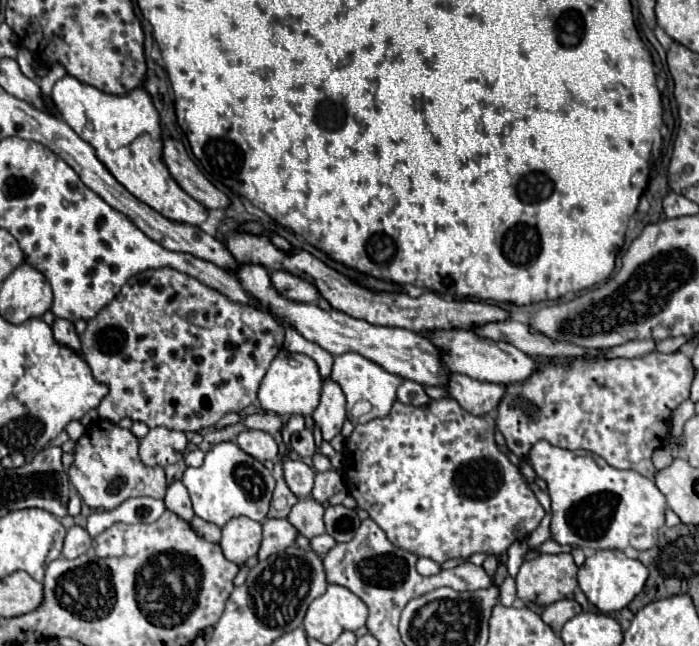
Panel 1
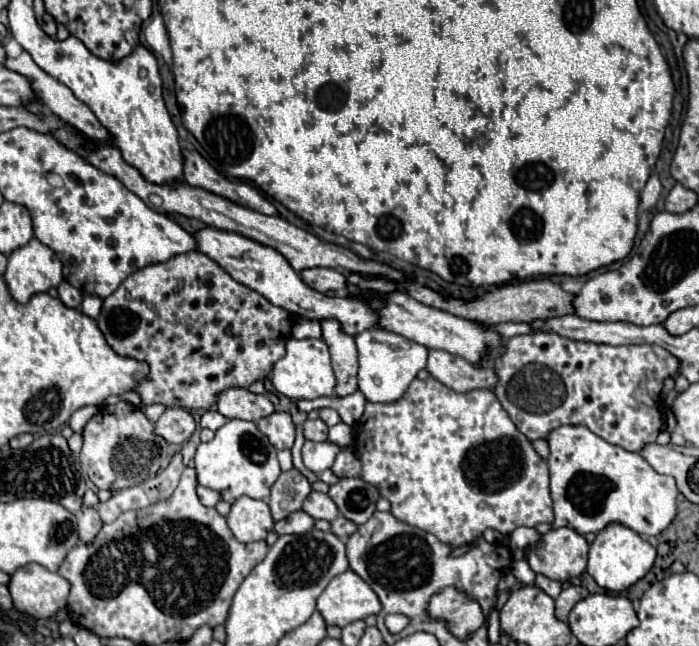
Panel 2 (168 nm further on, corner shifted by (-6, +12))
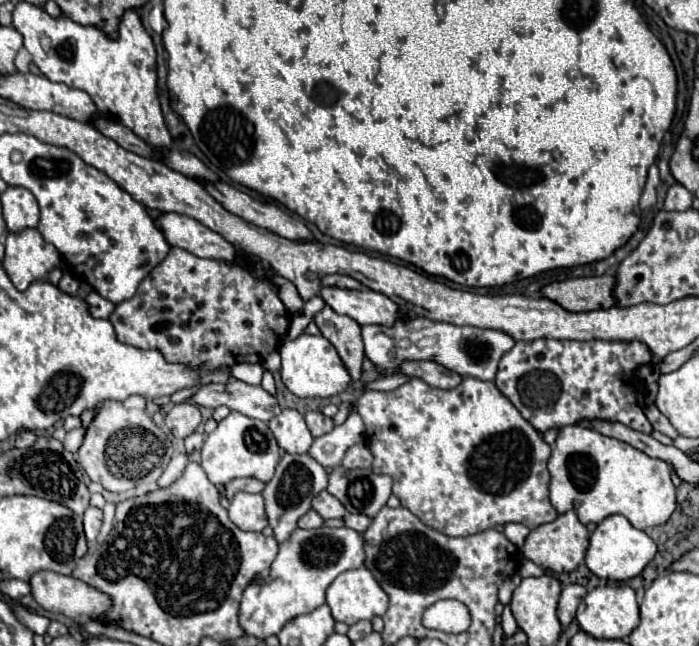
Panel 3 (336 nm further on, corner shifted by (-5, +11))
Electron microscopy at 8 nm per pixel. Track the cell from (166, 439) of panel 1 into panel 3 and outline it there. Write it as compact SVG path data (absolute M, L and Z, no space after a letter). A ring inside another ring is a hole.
M190 403L174 405L164 417L166 427L172 431L174 437L180 437L180 439L194 433L196 427L200 425L200 421L202 421L202 415L200 415L198 407L190 405Z

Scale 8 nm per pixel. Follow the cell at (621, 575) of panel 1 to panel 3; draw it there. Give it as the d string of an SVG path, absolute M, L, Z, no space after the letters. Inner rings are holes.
M610 515L590 535L590 547L586 551L586 565L598 579L626 583L640 575L644 567L654 559L656 543L640 529L632 527L624 515Z

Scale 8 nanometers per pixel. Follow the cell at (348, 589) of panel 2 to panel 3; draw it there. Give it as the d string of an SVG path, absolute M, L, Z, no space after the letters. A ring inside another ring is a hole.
M364 567L344 571L338 575L326 591L326 605L336 621L354 625L360 619L372 619L384 615L388 609L388 597Z

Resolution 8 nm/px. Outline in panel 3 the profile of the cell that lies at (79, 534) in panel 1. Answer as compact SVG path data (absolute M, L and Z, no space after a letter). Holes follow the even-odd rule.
M88 507L84 513L84 531L86 531L86 539L88 543L94 543L98 537L102 525L102 511L96 507Z

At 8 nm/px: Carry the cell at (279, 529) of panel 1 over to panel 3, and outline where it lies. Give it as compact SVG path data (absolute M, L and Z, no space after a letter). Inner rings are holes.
M308 511L306 515L302 515L300 519L298 519L298 527L300 529L316 529L316 527L320 527L324 523L324 519L316 513L316 511Z

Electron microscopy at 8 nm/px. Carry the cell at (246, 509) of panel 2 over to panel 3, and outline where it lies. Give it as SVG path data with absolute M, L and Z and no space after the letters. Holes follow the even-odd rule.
M236 493L230 503L228 515L230 515L230 521L242 531L262 531L268 525L262 495Z

